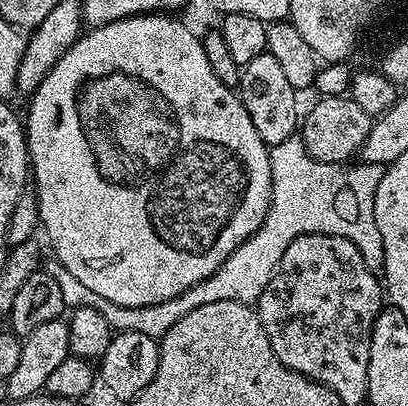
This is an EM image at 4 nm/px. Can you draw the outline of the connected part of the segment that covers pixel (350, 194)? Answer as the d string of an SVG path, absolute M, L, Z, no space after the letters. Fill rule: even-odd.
M293 136L287 138L282 144L271 147L268 155L270 156L270 172L272 173L272 195L266 216L258 228L245 240L241 246L234 248L227 260L222 263L217 270L206 280L194 284L194 288L188 288L178 296L170 300L162 300L162 304L146 304L145 306L119 306L86 288L86 284L78 284L78 276L66 272L66 268L54 256L48 256L43 259L42 268L58 284L62 291L62 300L65 307L75 308L77 306L89 306L106 319L106 324L112 326L116 332L143 332L145 336L154 339L162 339L182 316L187 316L189 312L194 312L194 308L202 308L202 304L214 304L218 300L234 300L235 302L247 302L249 304L259 303L262 292L266 284L272 278L272 273L278 268L286 248L293 240L303 234L333 234L342 236L350 240L362 252L362 260L366 260L366 268L370 272L379 275L384 269L384 249L382 248L382 232L378 232L378 224L374 224L374 192L384 175L384 167L369 162L360 162L348 174L348 166L334 162L319 162L301 148L302 143L299 137Z

